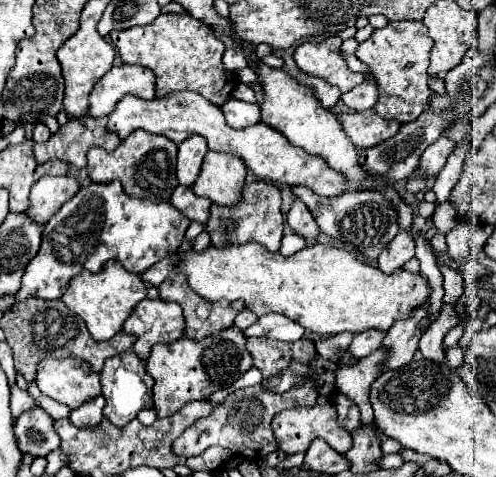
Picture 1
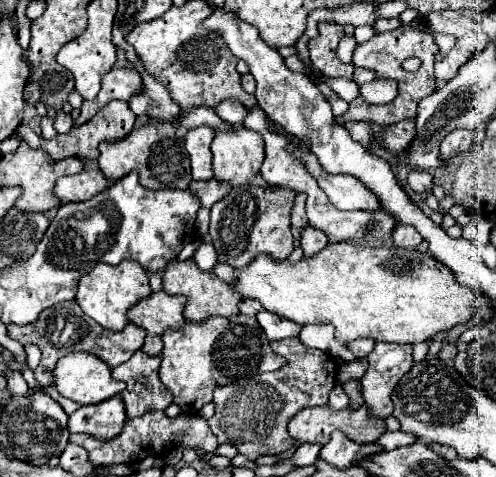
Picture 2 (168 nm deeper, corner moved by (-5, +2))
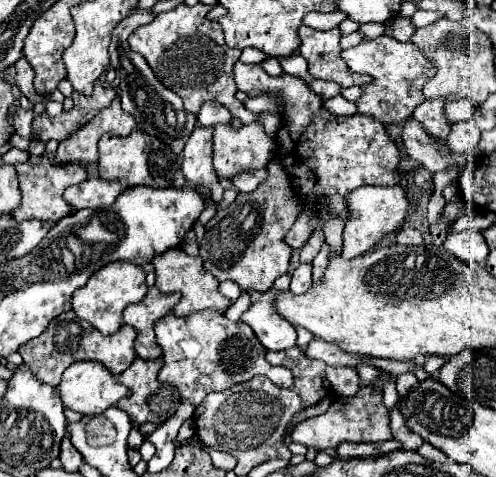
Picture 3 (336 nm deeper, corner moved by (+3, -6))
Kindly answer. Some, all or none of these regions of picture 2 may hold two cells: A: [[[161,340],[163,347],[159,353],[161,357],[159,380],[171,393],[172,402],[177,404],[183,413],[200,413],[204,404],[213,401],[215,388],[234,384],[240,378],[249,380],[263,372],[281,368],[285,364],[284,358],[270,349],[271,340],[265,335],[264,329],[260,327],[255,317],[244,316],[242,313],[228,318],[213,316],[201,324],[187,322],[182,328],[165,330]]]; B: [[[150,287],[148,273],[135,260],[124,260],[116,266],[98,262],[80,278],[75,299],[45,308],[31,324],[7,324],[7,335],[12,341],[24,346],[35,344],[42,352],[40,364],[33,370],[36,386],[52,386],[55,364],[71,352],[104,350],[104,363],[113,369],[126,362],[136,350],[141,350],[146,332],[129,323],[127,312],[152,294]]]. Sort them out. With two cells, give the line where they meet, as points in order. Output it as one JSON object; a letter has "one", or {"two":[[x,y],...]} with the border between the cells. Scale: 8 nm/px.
{"A":"one","B":{"two":[[75,298],[77,305],[104,328],[120,330],[129,323]]}}

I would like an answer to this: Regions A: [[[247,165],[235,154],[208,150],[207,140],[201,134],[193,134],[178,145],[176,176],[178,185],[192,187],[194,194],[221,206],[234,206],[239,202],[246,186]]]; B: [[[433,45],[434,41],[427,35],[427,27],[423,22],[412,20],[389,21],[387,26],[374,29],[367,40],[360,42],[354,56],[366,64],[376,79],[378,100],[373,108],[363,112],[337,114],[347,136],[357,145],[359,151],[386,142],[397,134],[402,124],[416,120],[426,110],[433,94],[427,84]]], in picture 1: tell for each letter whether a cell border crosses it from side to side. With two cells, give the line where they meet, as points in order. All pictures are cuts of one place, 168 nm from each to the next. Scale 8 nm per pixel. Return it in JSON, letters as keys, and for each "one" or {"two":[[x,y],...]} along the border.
{"A":{"two":[[208,150],[200,168],[192,186]]},"B":{"two":[[374,108],[374,111],[381,117],[388,120],[396,120],[401,124]]}}

